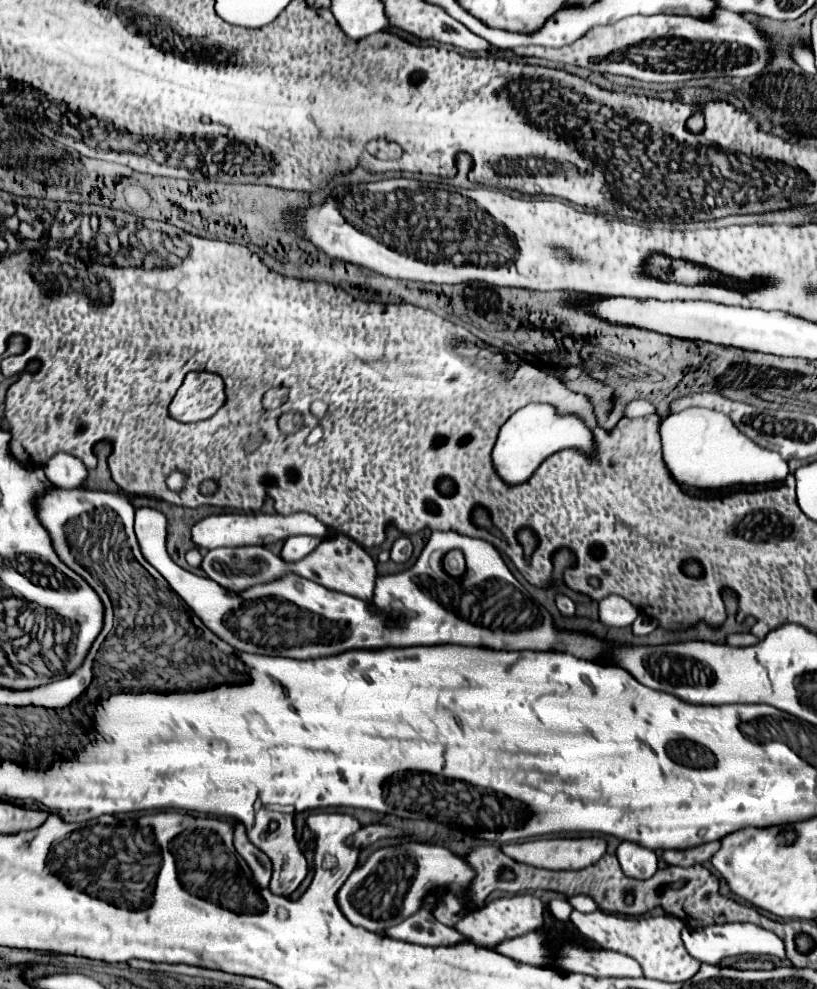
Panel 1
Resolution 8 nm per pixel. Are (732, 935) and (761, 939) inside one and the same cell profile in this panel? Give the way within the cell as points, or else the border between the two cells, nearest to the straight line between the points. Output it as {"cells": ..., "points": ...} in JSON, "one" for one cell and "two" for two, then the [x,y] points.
{"cells":"one","points":[[746,937]]}

